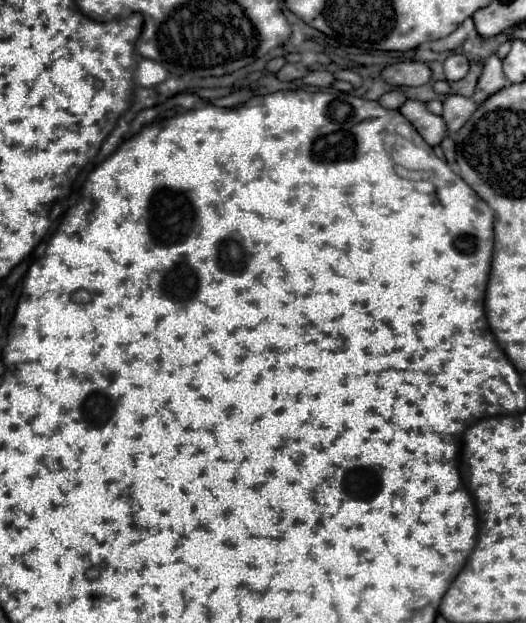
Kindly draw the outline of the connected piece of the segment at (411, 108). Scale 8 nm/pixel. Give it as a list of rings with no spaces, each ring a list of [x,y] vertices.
[[[406,101],[400,107],[400,113],[418,129],[418,133],[424,137],[424,141],[432,147],[440,145],[442,139],[448,135],[446,123],[442,121],[442,117],[430,113],[426,109],[426,103],[422,101]]]

